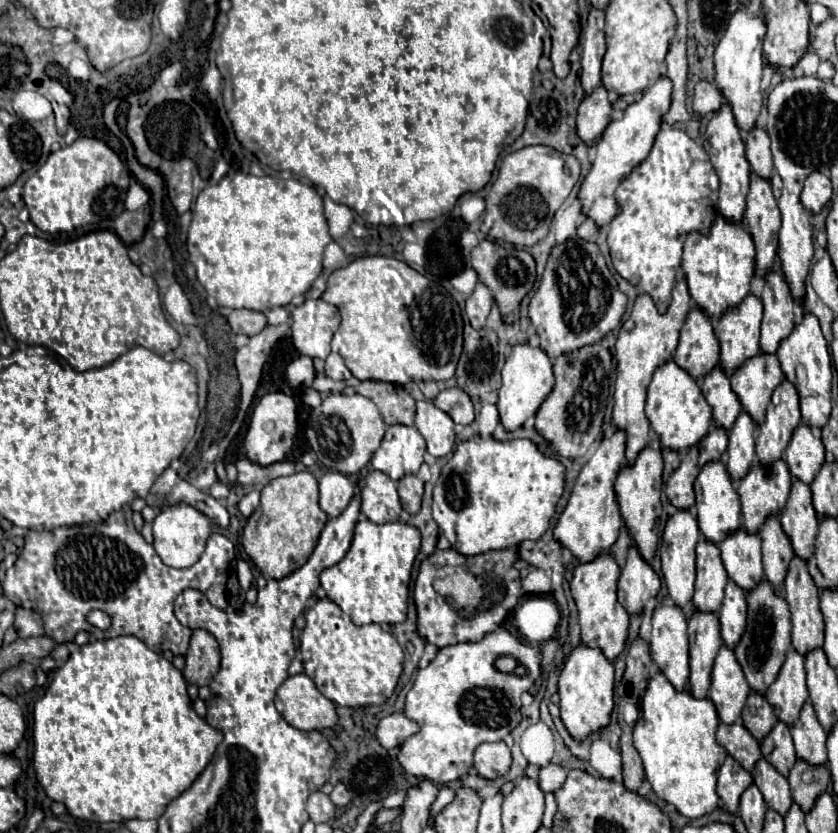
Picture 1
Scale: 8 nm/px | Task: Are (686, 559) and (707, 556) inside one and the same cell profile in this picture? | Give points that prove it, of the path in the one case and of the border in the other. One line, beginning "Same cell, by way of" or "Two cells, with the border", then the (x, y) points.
Two cells, with the border (683, 608), (685, 608), (685, 606), (689, 605), (692, 602), (692, 597), (694, 596), (697, 561), (695, 548), (698, 544), (699, 538), (702, 535)

